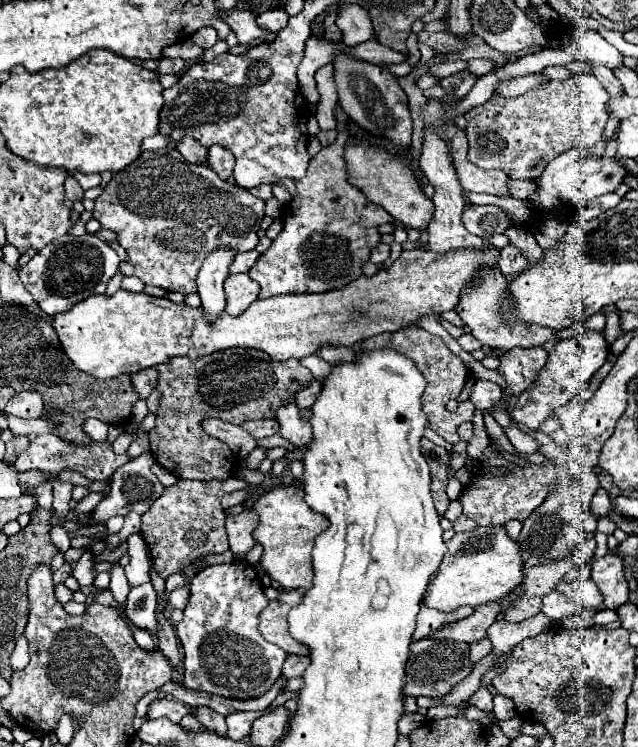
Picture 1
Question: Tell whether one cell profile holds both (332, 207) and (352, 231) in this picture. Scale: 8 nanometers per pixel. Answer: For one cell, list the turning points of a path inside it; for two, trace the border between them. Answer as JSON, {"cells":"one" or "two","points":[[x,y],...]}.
{"cells":"one","points":[[339,223]]}

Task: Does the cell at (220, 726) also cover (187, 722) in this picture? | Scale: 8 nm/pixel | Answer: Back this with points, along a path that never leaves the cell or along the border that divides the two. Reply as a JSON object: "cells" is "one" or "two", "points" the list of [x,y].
{"cells":"two","points":[[192,713],[210,731]]}

